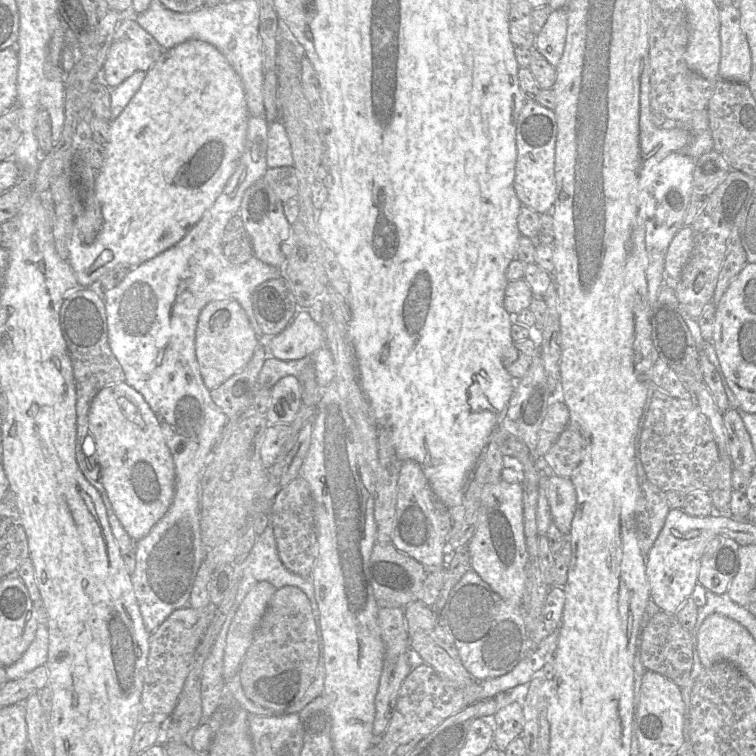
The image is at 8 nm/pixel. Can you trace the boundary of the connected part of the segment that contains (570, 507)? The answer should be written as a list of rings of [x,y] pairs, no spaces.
[[[553,475],[545,481],[552,521],[564,534],[569,534],[574,518],[577,495],[570,477]]]

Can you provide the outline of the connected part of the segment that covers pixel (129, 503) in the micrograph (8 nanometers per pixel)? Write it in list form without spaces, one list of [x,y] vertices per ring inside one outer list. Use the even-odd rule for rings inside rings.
[[[120,382],[111,384],[102,388],[91,401],[88,411],[88,435],[94,441],[95,451],[98,455],[98,462],[101,466],[101,483],[104,486],[114,513],[132,540],[138,541],[144,538],[151,531],[154,525],[165,515],[171,505],[175,492],[175,465],[156,415],[151,410],[143,396],[127,383]]]

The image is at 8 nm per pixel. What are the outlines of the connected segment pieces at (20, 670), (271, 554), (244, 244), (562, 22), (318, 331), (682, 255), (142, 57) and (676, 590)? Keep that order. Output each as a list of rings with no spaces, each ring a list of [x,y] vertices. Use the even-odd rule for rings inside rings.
[[[38,624],[36,635],[28,649],[14,664],[5,667],[9,680],[25,677],[28,673],[48,661],[49,631],[47,625]]]
[[[270,518],[270,523],[268,524],[268,526],[264,530],[264,532],[261,533],[260,535],[257,535],[255,544],[253,545],[247,559],[243,563],[242,578],[239,583],[239,587],[237,590],[237,594],[236,594],[234,603],[242,603],[243,599],[245,598],[247,593],[250,591],[250,589],[260,581],[267,581],[267,582],[271,583],[276,589],[279,589],[283,586],[296,586],[296,587],[300,588],[306,594],[306,596],[308,597],[308,599],[310,601],[314,621],[316,624],[316,632],[317,632],[317,623],[320,623],[320,612],[319,612],[318,604],[315,599],[313,579],[312,579],[311,575],[310,576],[300,576],[298,574],[295,574],[295,573],[289,571],[283,565],[283,563],[281,562],[281,560],[279,558],[279,554],[278,554],[278,550],[277,550],[277,543],[276,543],[276,539],[274,536],[274,530],[273,530],[273,527],[271,524],[271,518]]]
[[[239,213],[224,228],[222,250],[225,258],[233,265],[243,264],[253,256],[251,240]]]
[[[566,9],[552,10],[546,23],[535,38],[535,48],[554,68],[560,63],[564,52],[567,26]]]
[[[298,310],[281,333],[268,338],[267,357],[279,360],[302,359],[326,346],[323,326],[316,323],[307,310]]]
[[[692,226],[682,227],[671,241],[665,257],[665,284],[671,286],[681,276],[694,248],[694,231]]]
[[[124,19],[114,34],[101,80],[115,88],[137,71],[148,72],[162,52],[155,38],[135,20]]]
[[[670,509],[663,528],[646,557],[646,575],[649,596],[660,610],[675,614],[680,606],[691,597],[698,583],[701,558],[708,542],[718,535],[723,526],[739,525],[731,515],[690,516],[682,509]]]

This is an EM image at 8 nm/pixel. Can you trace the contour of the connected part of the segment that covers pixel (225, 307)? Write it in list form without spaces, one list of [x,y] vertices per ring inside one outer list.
[[[214,300],[201,310],[195,334],[195,353],[204,385],[212,390],[239,372],[251,359],[258,337],[235,300]]]

